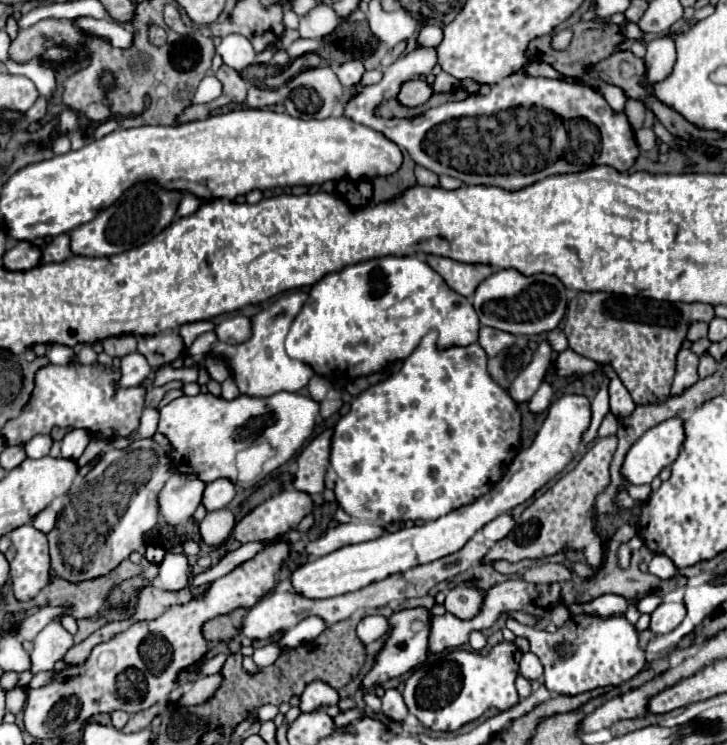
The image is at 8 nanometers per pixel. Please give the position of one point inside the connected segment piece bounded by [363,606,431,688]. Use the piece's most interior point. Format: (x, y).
(406, 648)

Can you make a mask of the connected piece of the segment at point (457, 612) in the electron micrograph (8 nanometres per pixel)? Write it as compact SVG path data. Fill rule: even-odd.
M455 586L447 592L445 610L461 620L471 620L481 612L485 592L477 586Z

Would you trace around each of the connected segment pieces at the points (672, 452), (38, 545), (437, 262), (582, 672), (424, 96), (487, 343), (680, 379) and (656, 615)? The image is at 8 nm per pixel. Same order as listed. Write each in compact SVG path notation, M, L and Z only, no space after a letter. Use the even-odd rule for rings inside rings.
M669 418L647 430L627 452L623 462L623 476L631 484L651 484L655 476L671 466L685 442L685 420Z
M25 524L11 532L11 544L17 548L11 562L11 586L15 586L15 598L27 602L49 582L47 536L33 524Z
M427 256L427 264L443 276L451 290L465 298L473 296L477 284L493 274L493 268L487 264L463 264L441 256Z
M571 616L567 624L553 634L525 626L515 618L507 618L505 626L515 636L525 636L531 642L531 652L541 660L545 668L545 686L555 694L575 696L609 684L619 686L639 674L645 666L645 652L639 648L639 634L623 616Z
M409 80L401 86L401 90L397 94L397 100L403 106L415 108L419 104L425 104L431 98L431 94L433 94L433 90L425 80Z
M485 328L479 330L479 346L487 352L489 358L497 356L501 350L515 344L515 336L509 332L497 332L497 328Z
M681 349L677 355L676 371L671 387L671 395L683 394L698 380L698 357L690 349Z
M661 604L653 614L651 614L651 624L649 630L657 636L671 632L673 628L677 628L677 624L681 624L681 620L685 618L685 606L679 604Z

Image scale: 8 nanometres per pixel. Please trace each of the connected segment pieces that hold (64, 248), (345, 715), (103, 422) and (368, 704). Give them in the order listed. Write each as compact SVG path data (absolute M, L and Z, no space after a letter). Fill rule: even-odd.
M69 234L55 236L49 246L43 250L43 262L63 262L71 256L69 248Z
M353 708L350 710L341 711L335 718L333 718L333 720L336 726L342 727L350 722L353 722L355 719L359 719L362 714L362 709Z
M69 362L65 366L49 364L35 376L35 392L21 416L9 420L1 434L7 438L7 446L23 446L37 434L49 434L53 426L59 428L87 428L95 436L115 440L129 436L137 426L143 412L143 386L115 390L119 372L105 368L103 364L83 366Z
M375 692L365 694L365 710L369 716L375 716L381 712L381 700L375 696Z

